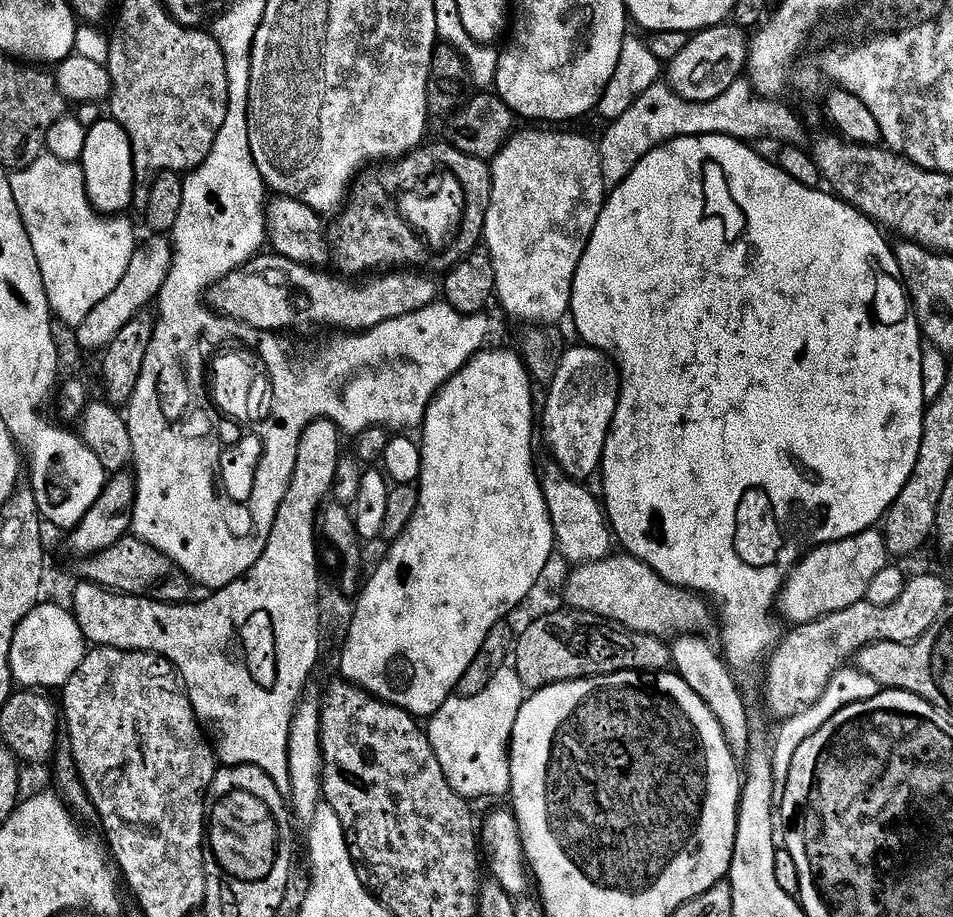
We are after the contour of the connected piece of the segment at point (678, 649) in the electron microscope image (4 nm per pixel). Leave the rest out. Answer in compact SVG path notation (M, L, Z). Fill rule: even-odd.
M698 634L679 635L671 643L670 651L675 671L679 672L690 688L710 706L711 712L723 727L728 744L733 751L749 751L752 731L750 731L748 712L734 680L736 678L725 659Z

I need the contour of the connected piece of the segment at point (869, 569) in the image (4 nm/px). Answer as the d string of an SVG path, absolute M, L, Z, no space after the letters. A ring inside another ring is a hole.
M869 530L842 538L838 542L814 548L791 572L780 590L778 608L784 611L789 625L812 623L826 615L835 614L861 603L872 588L872 583L884 572L890 561L888 544L883 531Z

